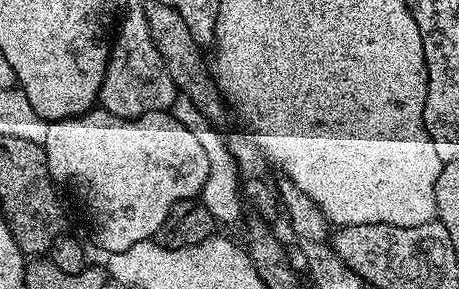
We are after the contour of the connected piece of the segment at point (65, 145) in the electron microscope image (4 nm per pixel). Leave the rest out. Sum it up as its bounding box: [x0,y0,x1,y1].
[43,109,209,253]

